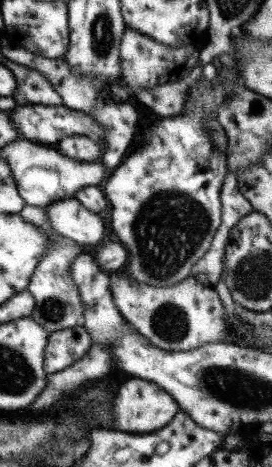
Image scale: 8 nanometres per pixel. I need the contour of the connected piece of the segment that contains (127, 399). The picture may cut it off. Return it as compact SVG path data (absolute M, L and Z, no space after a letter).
M127 377L125 382L121 382L121 386L115 386L115 390L117 390L117 396L113 396L113 422L109 425L113 431L121 430L131 435L154 432L155 428L159 430L169 424L180 411L165 390L136 377Z

